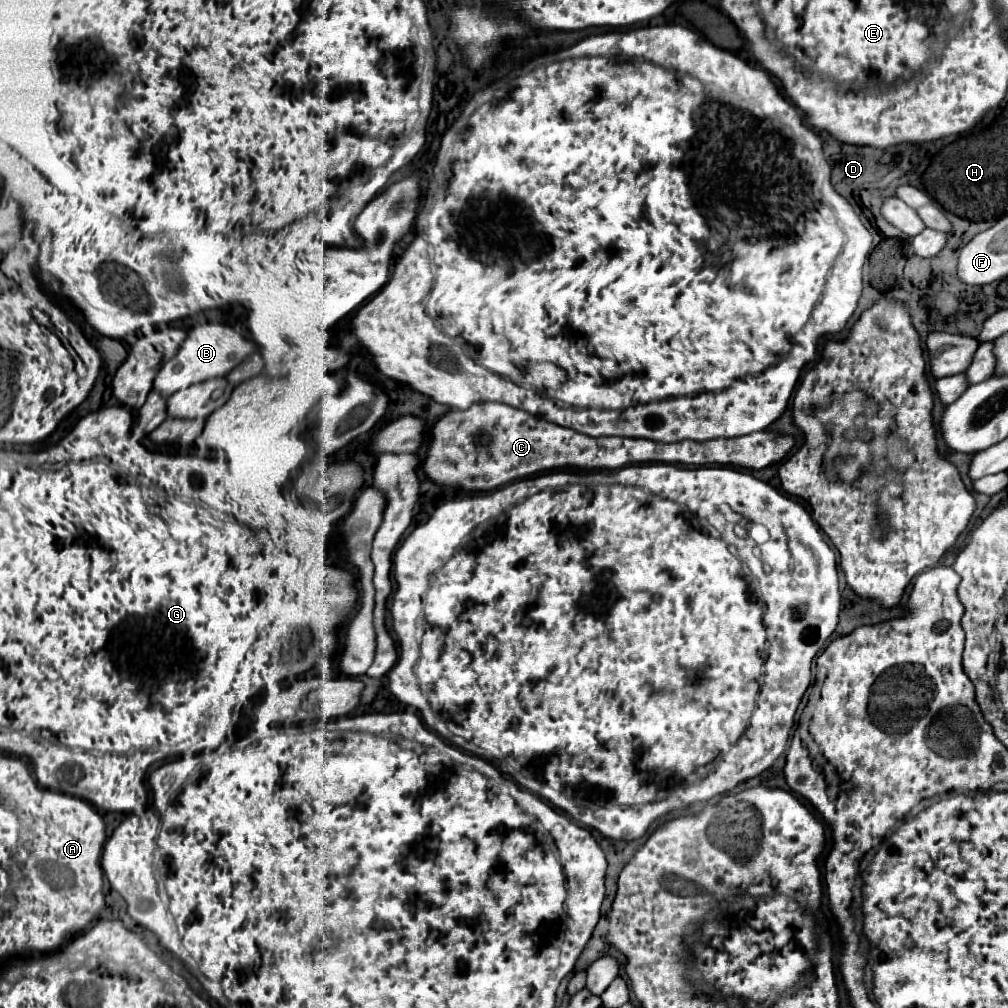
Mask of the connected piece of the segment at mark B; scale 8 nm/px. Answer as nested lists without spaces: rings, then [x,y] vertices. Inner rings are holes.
[[[212,322],[212,324],[202,324],[196,326],[188,332],[186,342],[180,346],[178,354],[162,366],[154,380],[154,388],[162,392],[164,396],[174,394],[176,390],[188,388],[192,384],[226,376],[234,366],[238,366],[246,356],[250,356],[256,350],[256,344],[252,340],[246,340],[240,332],[236,332],[234,326],[222,324],[222,322]]]

